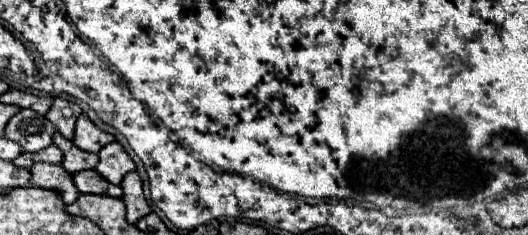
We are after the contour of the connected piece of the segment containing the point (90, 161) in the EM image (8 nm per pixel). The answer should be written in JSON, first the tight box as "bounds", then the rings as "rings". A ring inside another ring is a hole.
{"bounds":[54,132,98,174],"rings":[[[60,132],[54,134],[54,144],[64,152],[64,160],[62,160],[62,166],[66,172],[70,174],[76,174],[80,170],[86,170],[86,168],[96,168],[98,164],[98,154],[92,154],[92,152],[84,152],[80,148],[76,148],[76,144],[72,144],[72,140],[60,136]]]}

